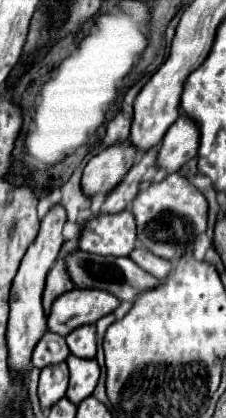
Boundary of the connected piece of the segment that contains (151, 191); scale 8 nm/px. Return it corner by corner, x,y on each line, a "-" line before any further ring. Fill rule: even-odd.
170,174
162,182
152,182
132,202
132,214
138,226
138,240
142,246
136,246
130,252
130,258
146,272
164,280
172,270
168,260
178,260
180,256
192,256
192,244
196,236
206,232
206,218
208,218
208,204
204,194
194,188
184,176
-
154,254
156,256
154,256

